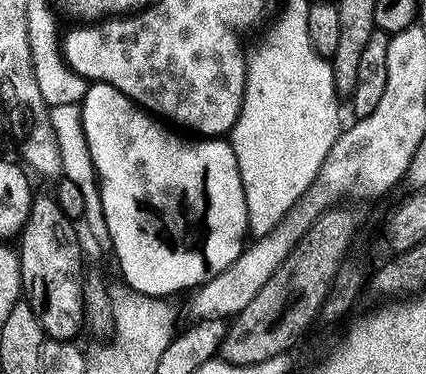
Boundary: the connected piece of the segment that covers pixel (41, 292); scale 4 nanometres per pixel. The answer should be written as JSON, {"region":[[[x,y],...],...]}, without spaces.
{"region":[[[36,196],[32,199],[28,223],[18,235],[23,297],[30,304],[34,316],[38,316],[38,324],[42,324],[45,335],[63,342],[73,341],[80,326],[85,325],[84,258],[80,255],[80,238],[72,226],[75,226],[73,219],[61,212],[55,197]]]}

